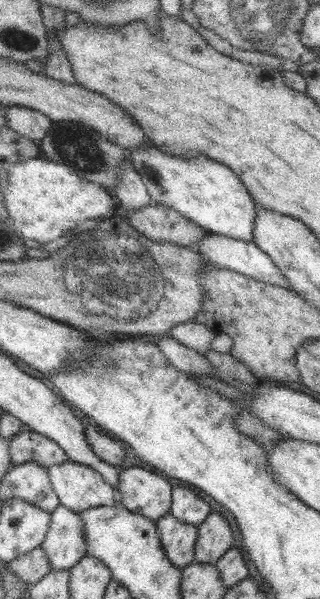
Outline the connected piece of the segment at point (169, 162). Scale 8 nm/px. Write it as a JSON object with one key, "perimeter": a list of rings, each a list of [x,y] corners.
{"perimeter":[[[147,144],[139,146],[137,150],[127,149],[126,156],[131,158],[133,168],[141,176],[153,204],[179,212],[197,226],[205,228],[206,232],[224,235],[234,240],[254,242],[253,224],[257,219],[256,203],[237,174],[234,174],[226,164],[221,164],[207,156],[173,156],[163,152],[157,146],[147,146]]]}

